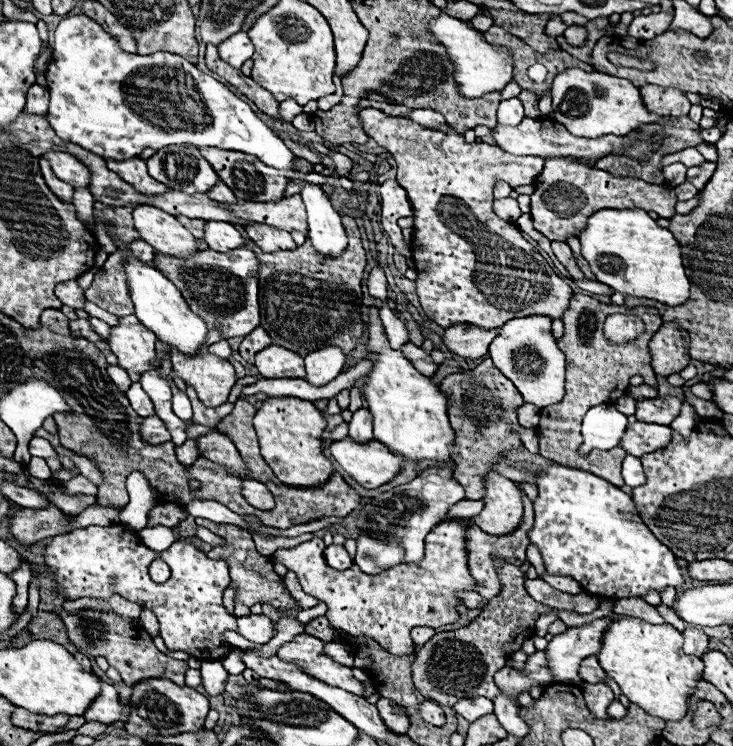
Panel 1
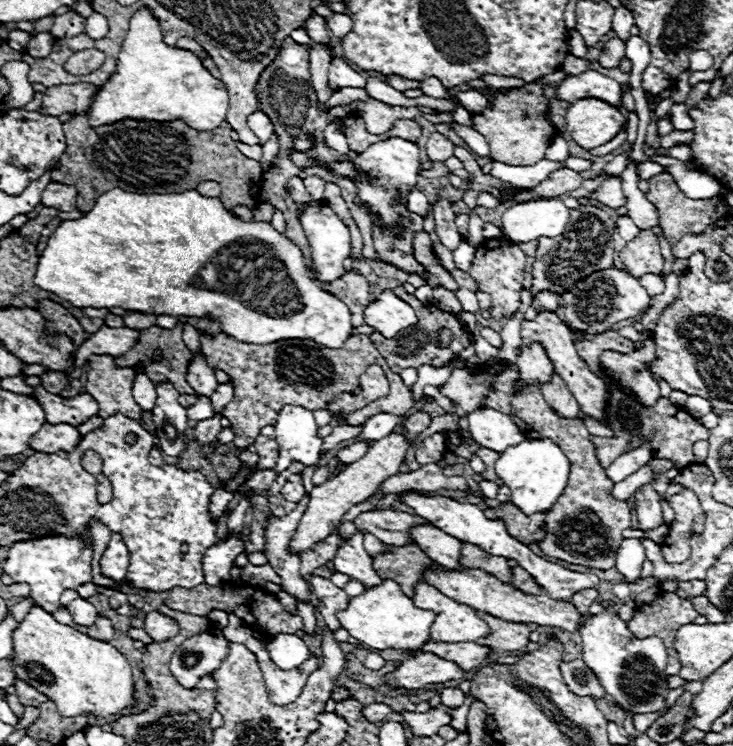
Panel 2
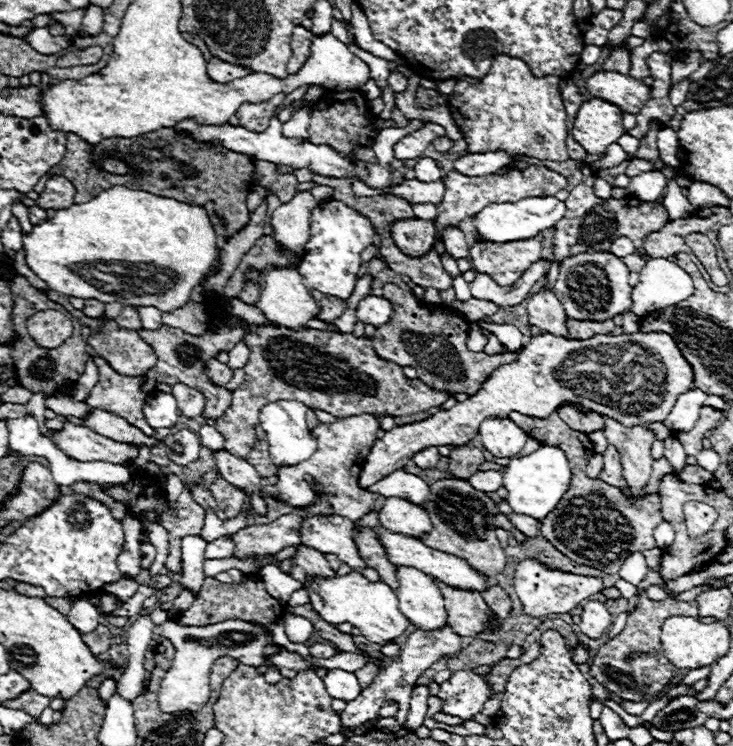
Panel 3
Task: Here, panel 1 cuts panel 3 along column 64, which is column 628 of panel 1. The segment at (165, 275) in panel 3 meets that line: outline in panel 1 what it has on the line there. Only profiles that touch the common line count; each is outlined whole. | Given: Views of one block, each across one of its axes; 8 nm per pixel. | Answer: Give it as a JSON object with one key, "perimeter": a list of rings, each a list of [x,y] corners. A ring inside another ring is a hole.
{"perimeter":[[[598,210],[588,218],[588,228],[580,236],[580,244],[582,256],[588,260],[598,282],[608,284],[616,292],[658,300],[668,306],[678,306],[690,296],[690,280],[682,266],[678,240],[668,228],[658,226],[646,210]]]}

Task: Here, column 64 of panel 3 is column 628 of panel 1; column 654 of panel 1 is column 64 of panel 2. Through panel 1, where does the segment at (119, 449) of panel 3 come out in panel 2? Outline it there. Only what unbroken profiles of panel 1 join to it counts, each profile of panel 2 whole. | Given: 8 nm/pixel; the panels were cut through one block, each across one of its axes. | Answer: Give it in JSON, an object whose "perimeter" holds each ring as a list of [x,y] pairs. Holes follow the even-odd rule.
{"perimeter":[[[44,424],[32,438],[30,448],[40,452],[70,452],[80,440],[80,432],[70,424]]]}

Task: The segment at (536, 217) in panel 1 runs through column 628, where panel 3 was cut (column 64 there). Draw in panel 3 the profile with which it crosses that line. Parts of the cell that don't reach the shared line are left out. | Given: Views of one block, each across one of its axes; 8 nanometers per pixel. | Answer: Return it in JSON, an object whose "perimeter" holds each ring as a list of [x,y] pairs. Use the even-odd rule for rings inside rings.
{"perimeter":[[[52,176],[46,182],[44,192],[40,192],[40,198],[36,200],[36,204],[44,210],[48,210],[48,208],[54,208],[54,210],[68,208],[68,206],[74,204],[74,194],[76,194],[76,190],[66,178]]]}

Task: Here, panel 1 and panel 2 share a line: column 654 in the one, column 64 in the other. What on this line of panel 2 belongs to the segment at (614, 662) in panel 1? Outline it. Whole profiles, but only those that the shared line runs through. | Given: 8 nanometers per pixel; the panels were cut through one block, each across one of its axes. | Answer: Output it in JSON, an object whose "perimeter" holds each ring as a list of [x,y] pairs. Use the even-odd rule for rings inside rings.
{"perimeter":[[[40,606],[32,608],[32,612],[18,624],[12,638],[16,678],[46,694],[56,704],[60,716],[92,714],[106,718],[136,704],[132,668],[124,654],[110,642],[94,640],[66,624],[56,622],[52,614]]]}

